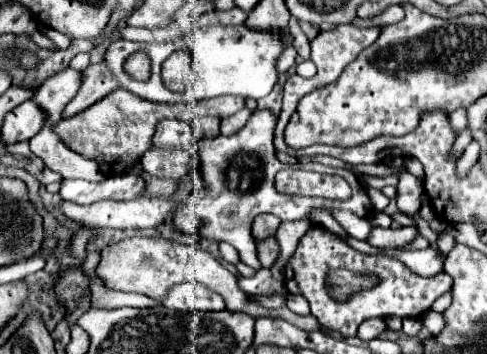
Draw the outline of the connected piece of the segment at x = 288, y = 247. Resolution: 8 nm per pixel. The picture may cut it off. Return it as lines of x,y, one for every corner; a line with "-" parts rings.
291,221
291,223
281,223
279,225
277,241
279,241
281,253
279,253
277,263
271,269
271,273
277,281
283,281
283,267
287,263
287,257
295,251
297,241
301,239
301,235
305,235
305,231
309,231
309,227
311,227
309,221

